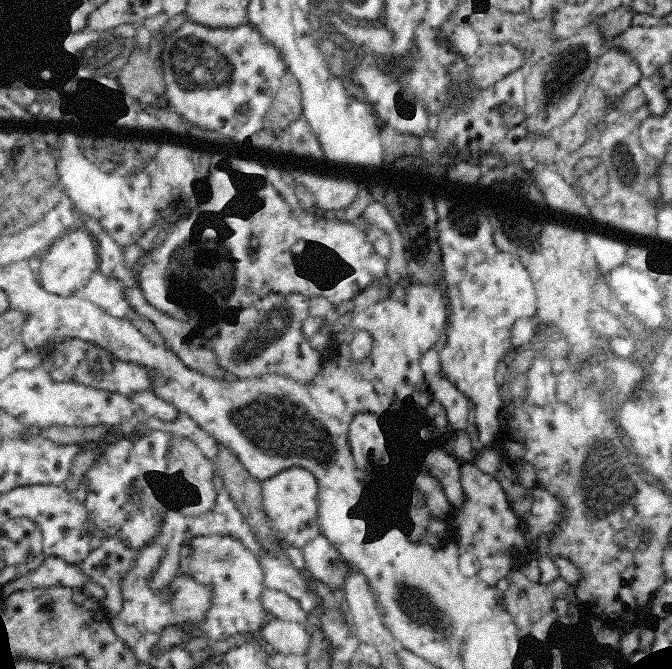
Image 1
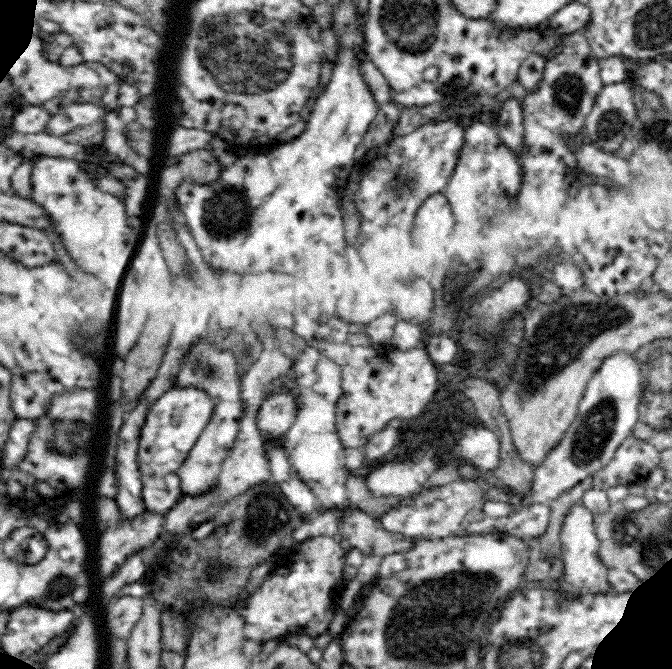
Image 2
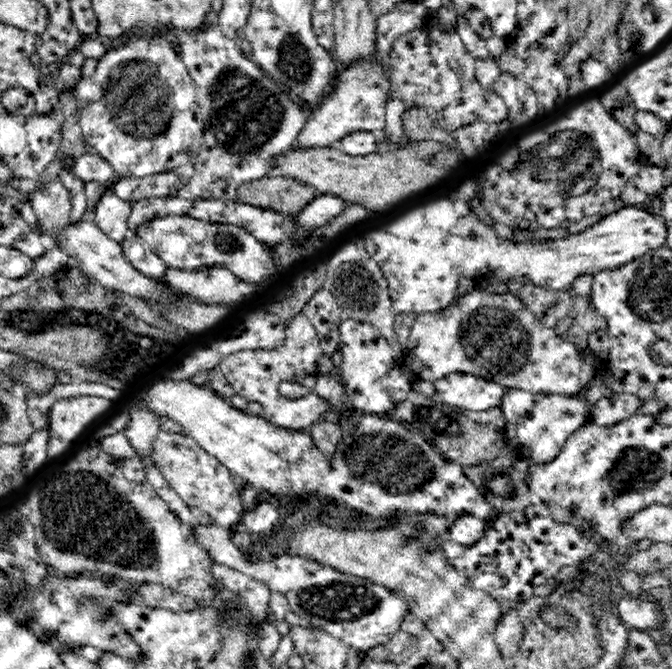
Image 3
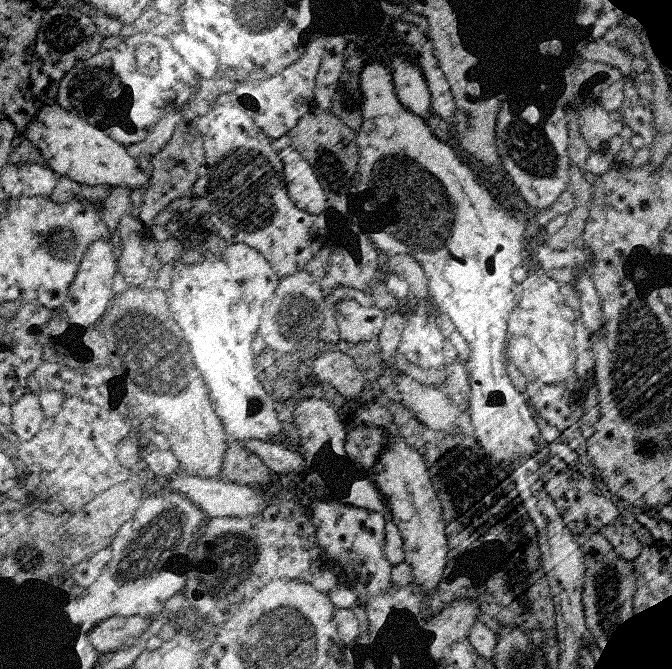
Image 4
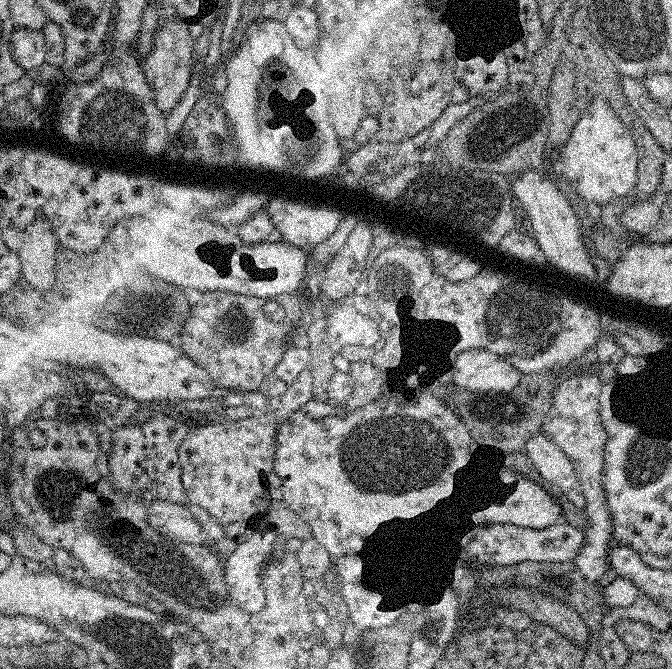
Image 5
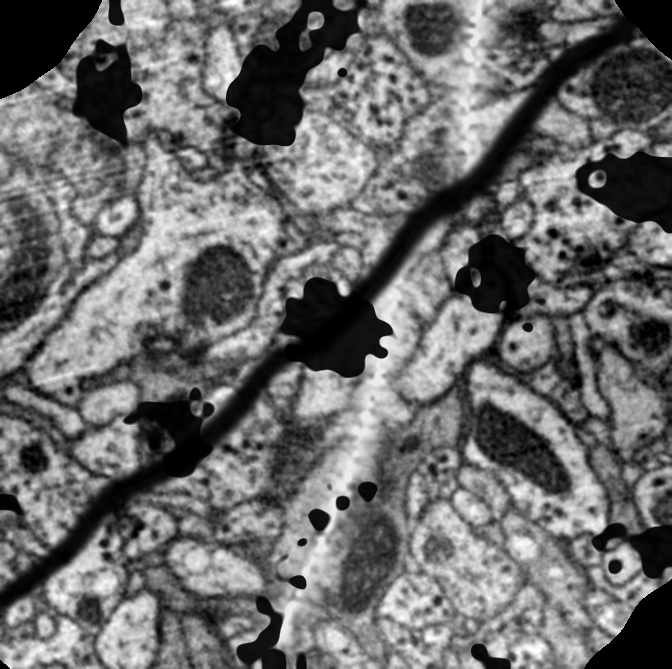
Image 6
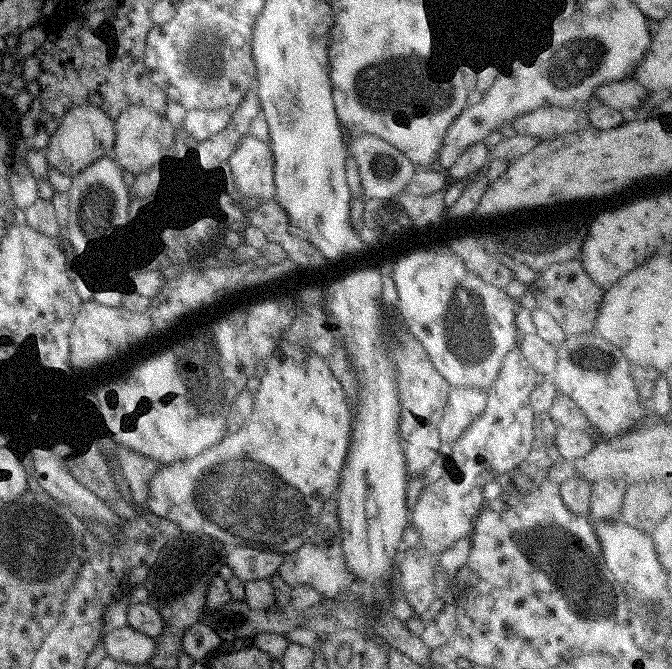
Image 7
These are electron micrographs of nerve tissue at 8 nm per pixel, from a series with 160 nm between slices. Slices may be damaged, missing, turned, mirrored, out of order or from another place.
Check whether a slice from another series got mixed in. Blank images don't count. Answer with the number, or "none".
7

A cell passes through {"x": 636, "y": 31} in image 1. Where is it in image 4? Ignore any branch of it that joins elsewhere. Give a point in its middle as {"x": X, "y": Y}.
{"x": 592, "y": 1}

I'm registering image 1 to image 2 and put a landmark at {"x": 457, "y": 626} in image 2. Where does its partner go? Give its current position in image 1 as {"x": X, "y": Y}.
{"x": 622, "y": 467}

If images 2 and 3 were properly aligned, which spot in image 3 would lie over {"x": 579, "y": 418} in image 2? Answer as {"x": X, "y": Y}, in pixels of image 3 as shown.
{"x": 336, "y": 584}

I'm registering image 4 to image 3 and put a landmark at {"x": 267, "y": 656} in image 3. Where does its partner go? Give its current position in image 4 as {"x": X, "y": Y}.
{"x": 630, "y": 174}

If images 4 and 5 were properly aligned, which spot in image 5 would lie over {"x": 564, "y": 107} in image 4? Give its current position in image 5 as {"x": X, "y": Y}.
{"x": 375, "y": 638}

